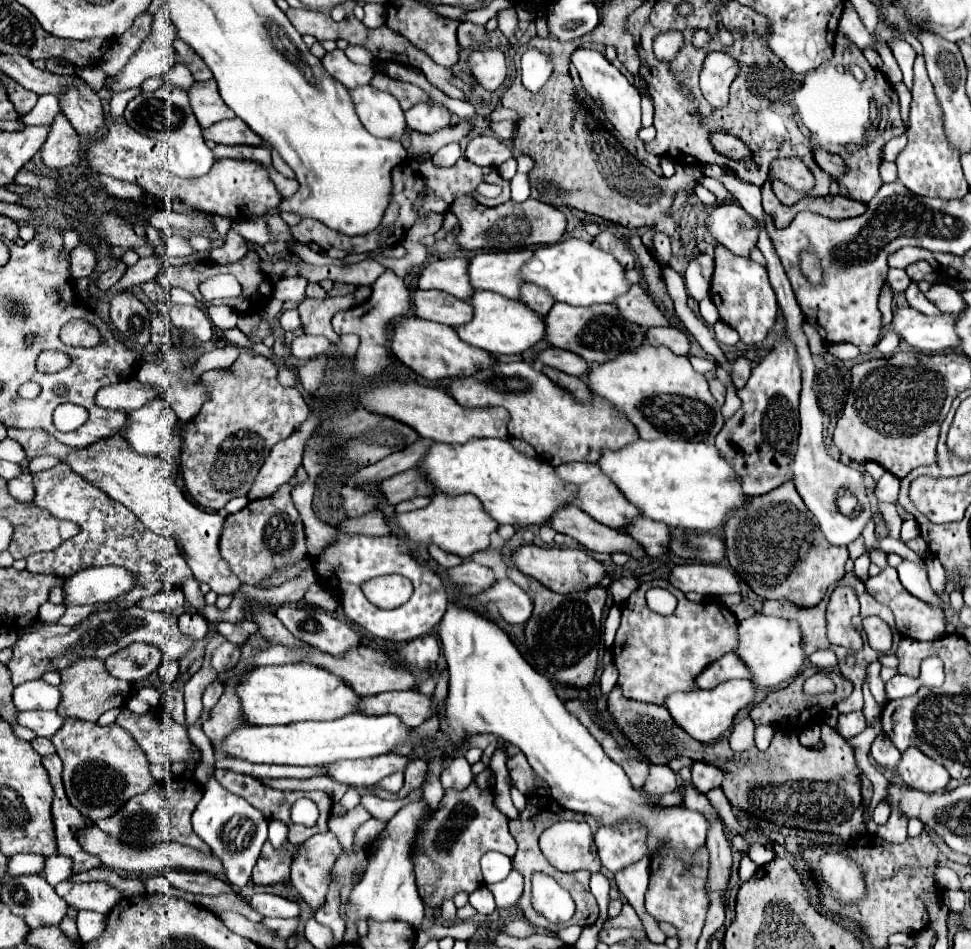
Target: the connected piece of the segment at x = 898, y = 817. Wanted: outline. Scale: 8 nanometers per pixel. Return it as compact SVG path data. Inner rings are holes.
M892 809L892 815L884 825L876 825L874 821L868 821L868 831L876 833L878 837L882 837L890 843L904 843L908 837L906 825L908 825L908 817L896 809Z

